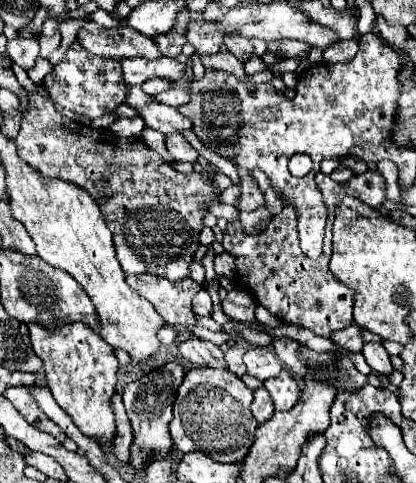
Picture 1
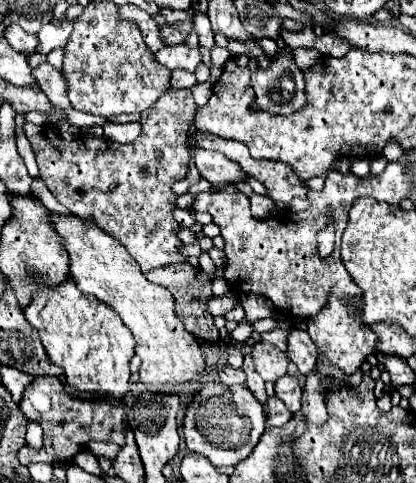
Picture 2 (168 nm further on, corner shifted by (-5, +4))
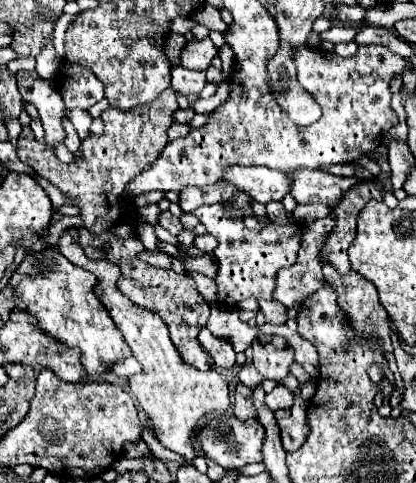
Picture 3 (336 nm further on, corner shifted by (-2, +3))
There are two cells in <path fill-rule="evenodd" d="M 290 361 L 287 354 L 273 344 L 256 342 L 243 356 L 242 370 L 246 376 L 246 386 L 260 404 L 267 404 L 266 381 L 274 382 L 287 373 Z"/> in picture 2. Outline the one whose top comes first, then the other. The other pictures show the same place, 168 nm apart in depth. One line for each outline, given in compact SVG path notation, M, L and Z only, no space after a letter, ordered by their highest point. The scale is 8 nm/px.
M256 342L249 350L250 356L256 371L260 374L263 381L274 382L287 373L287 368L290 363L287 354L282 352L273 344L266 342Z
M245 351L244 353L242 370L244 370L246 376L247 388L251 390L253 396L255 396L255 399L259 400L260 404L266 405L268 399L264 385L266 381L263 381L263 378L257 373L249 351Z

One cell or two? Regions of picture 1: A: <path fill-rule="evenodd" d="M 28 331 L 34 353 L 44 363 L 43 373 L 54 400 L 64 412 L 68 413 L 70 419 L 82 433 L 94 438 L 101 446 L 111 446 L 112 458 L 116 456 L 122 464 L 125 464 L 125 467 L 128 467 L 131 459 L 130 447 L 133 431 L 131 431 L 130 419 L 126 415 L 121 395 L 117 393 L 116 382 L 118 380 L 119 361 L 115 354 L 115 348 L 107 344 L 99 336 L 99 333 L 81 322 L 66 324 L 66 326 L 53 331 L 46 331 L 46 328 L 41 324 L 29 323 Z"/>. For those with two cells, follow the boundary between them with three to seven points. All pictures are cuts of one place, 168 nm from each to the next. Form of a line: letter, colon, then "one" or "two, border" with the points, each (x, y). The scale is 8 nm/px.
A: two, border (116, 392), (110, 402), (115, 425), (110, 445)

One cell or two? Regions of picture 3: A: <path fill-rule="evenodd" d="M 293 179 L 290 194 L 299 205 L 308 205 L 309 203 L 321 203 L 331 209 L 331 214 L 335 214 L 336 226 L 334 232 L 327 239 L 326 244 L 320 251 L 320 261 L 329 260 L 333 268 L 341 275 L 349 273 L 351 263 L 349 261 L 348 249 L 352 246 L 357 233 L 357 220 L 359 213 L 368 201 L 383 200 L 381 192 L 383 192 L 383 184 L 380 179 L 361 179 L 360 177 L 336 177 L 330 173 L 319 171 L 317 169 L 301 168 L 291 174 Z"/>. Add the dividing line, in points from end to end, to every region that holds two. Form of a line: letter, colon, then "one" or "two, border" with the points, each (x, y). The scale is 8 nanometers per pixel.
A: two, border (370, 179), (353, 185), (331, 209)

